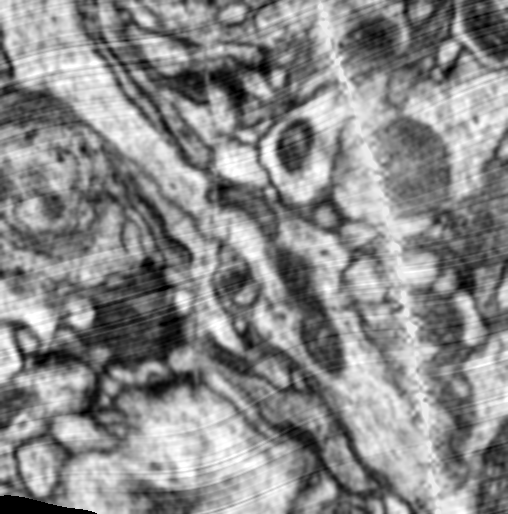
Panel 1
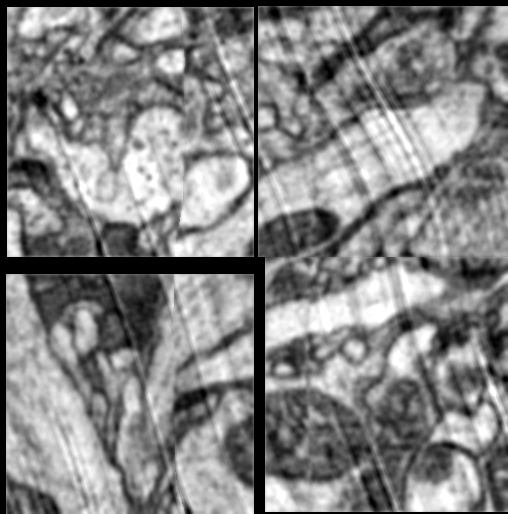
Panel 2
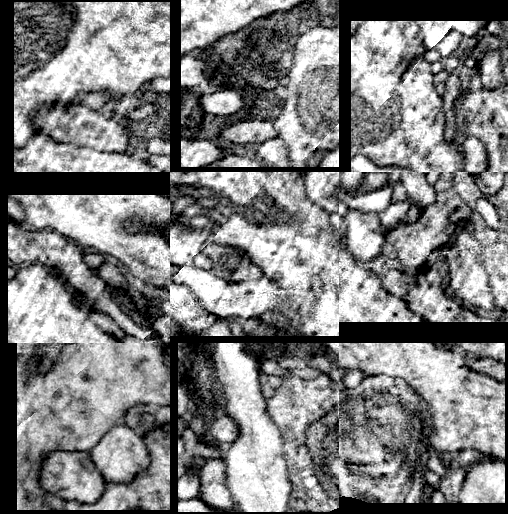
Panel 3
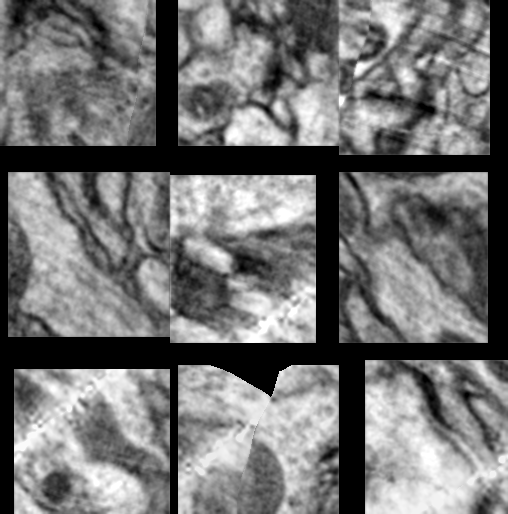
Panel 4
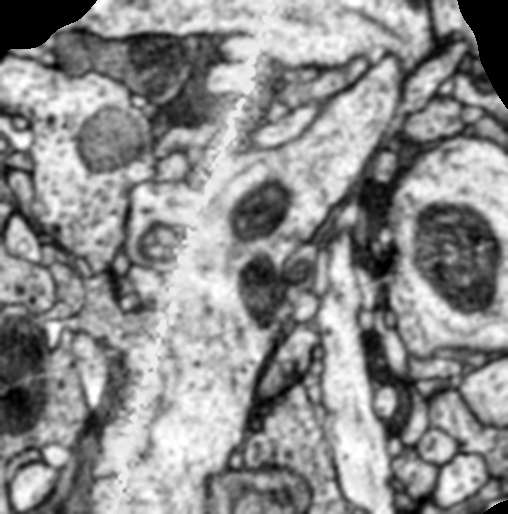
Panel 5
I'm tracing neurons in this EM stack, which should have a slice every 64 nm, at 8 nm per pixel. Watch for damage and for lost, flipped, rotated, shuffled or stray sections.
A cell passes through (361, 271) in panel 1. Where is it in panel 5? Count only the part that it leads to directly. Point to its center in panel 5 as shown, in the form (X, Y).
(293, 127)

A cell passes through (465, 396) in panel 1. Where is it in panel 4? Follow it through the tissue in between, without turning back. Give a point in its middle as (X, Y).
(481, 220)

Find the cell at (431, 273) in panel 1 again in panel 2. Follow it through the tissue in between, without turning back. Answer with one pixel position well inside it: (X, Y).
(87, 325)

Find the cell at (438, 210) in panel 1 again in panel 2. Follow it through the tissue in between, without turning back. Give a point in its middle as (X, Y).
(166, 161)

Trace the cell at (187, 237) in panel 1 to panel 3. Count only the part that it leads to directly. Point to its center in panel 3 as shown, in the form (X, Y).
(247, 300)

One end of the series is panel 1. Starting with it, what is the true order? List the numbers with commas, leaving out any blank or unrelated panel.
1, 4, 3, 5, 2

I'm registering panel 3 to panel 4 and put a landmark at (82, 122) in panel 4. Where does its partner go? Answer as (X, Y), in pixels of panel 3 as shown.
(345, 443)

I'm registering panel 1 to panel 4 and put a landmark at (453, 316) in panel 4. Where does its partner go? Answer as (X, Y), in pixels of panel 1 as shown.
(360, 358)

